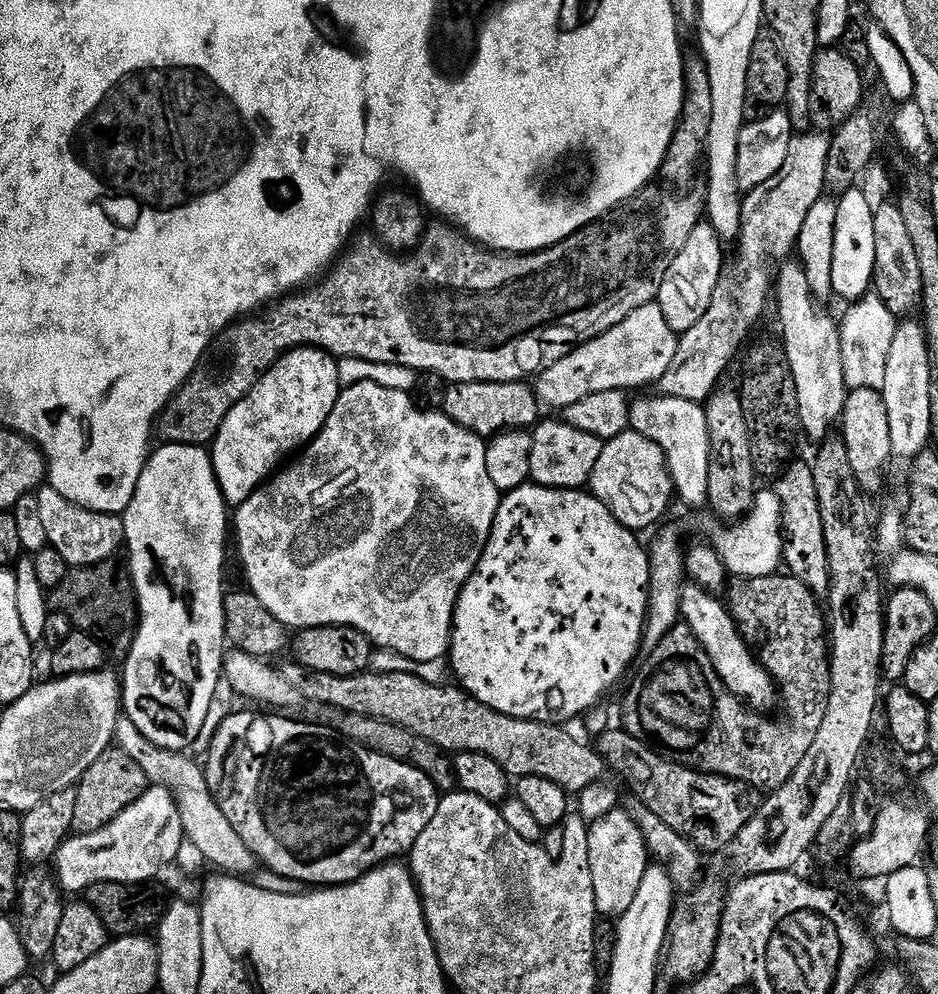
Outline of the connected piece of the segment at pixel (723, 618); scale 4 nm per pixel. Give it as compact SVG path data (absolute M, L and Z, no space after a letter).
M703 590L685 591L682 607L682 616L689 627L692 628L692 634L696 636L701 647L717 670L725 686L739 696L745 702L751 702L753 705L768 704L772 699L777 698L778 688L774 683L771 673L765 668L754 653L748 649L749 641L742 635L737 627L736 620L732 613L722 603L719 604L717 597L713 593Z

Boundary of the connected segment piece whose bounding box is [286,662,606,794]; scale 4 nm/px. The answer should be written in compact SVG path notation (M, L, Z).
M292 662L286 668L286 675L291 684L296 685L299 695L316 704L325 704L328 708L341 708L341 713L354 716L369 716L385 720L391 724L402 726L438 747L443 748L449 754L461 752L473 752L482 754L486 758L494 758L498 766L502 766L509 777L537 776L538 778L550 778L550 782L558 782L570 794L579 794L588 788L599 785L606 773L606 765L600 753L591 743L583 744L576 736L567 732L567 727L559 723L544 724L540 720L519 720L513 716L502 714L482 702L478 702L470 693L459 686L448 688L444 684L431 684L417 676L410 674L398 674L397 672L375 672L372 670L363 672L361 676L339 676L338 674L322 674L310 672L299 663Z

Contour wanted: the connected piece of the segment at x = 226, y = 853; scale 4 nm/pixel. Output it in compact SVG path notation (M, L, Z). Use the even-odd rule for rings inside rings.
M121 719L116 726L115 743L125 752L131 763L142 766L153 785L166 788L176 797L180 806L185 835L198 849L202 850L205 861L226 871L223 873L232 876L244 876L257 871L258 857L248 847L245 835L232 824L225 812L218 806L214 796L208 789L208 780L204 772L191 760L191 755L182 752L171 752L152 744L137 730L131 719Z

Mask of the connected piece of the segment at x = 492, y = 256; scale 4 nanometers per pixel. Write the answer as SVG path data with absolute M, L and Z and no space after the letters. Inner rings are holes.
M649 187L643 194L635 197L630 206L609 215L603 222L591 224L588 228L583 228L581 232L575 232L569 240L563 240L561 244L555 244L553 248L546 248L543 252L497 254L477 244L475 240L468 239L465 233L451 226L444 226L441 232L429 231L424 243L413 254L397 254L391 250L385 250L379 243L372 244L369 248L353 247L343 257L339 267L331 273L332 280L325 279L323 281L325 284L321 288L316 288L313 292L305 291L303 294L289 295L287 298L281 299L271 310L268 310L273 310L273 312L265 311L255 318L245 319L228 329L223 337L224 345L222 345L223 340L219 345L221 348L220 353L216 356L216 361L208 369L205 367L199 373L198 378L185 384L182 394L177 395L168 405L166 409L166 420L168 416L167 439L174 444L211 445L220 433L220 427L223 426L224 419L230 414L230 410L234 410L234 406L238 406L238 402L242 402L249 396L260 383L260 379L296 348L321 348L324 352L337 358L349 356L349 361L352 362L369 360L375 364L406 366L417 374L433 372L434 375L449 380L447 383L452 386L473 384L474 382L514 382L515 380L524 382L529 378L539 377L541 372L545 372L550 366L554 366L564 356L567 356L571 349L582 344L589 344L594 338L606 334L614 326L618 326L623 320L630 318L630 314L634 314L634 310L653 303L659 297L666 274L670 270L670 266L674 266L674 258L678 258L678 254L682 254L682 246L686 246L686 238L690 238L690 234L694 234L694 226L698 226L702 222L702 217L706 212L706 200L703 195L702 197L688 196L692 194L677 195L680 197L675 200L674 197L667 196L667 194L672 194L665 191L663 187L660 187L661 189L656 187Z

